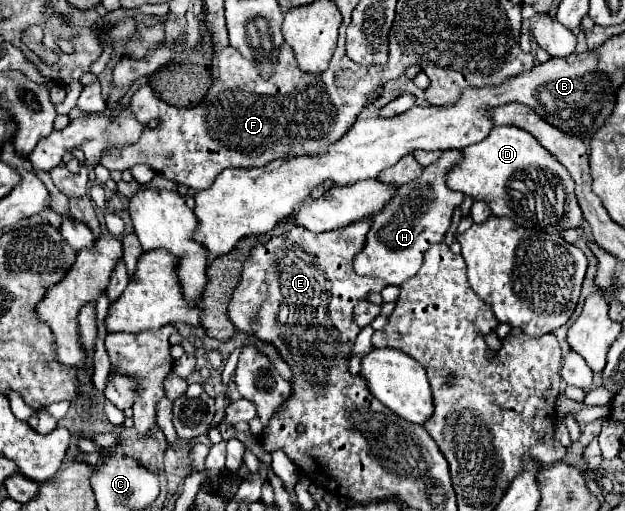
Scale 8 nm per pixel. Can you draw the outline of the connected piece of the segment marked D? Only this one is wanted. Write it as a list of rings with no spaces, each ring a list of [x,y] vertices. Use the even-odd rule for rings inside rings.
[[[509,125],[493,127],[481,143],[469,145],[463,153],[463,163],[449,171],[447,183],[451,189],[471,195],[475,201],[489,203],[493,215],[509,217],[517,225],[527,229],[545,229],[547,233],[577,229],[585,221],[569,171],[565,171],[565,165],[561,165],[531,133]],[[557,183],[565,185],[565,193],[569,193],[569,197],[565,197],[569,209],[557,209]]]

